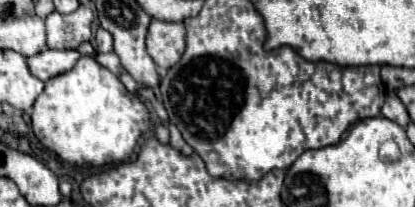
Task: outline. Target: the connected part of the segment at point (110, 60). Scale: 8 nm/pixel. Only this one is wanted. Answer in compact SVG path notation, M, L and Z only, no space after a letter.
M97 53L97 55L93 55L93 57L95 57L97 63L101 63L101 65L107 67L107 69L111 69L115 75L119 75L119 73L123 71L123 67L121 67L121 63L119 63L119 57L117 57L115 53L107 53L107 55Z

